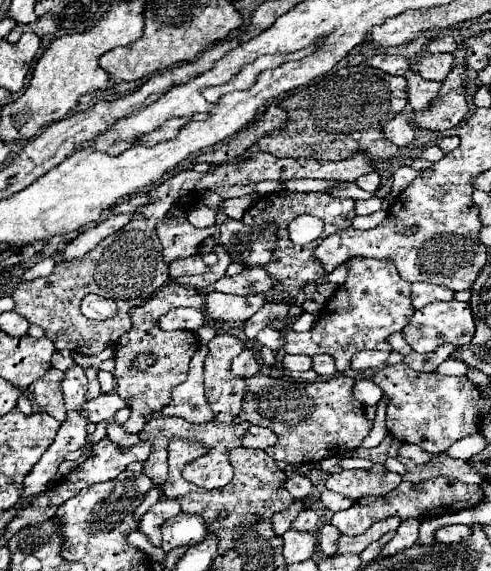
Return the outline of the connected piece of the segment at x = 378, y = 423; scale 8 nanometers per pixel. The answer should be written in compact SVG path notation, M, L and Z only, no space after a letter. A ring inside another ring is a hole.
M382 398L377 404L376 418L373 421L373 428L369 435L363 440L358 449L369 449L376 447L387 436L385 425L387 399Z

